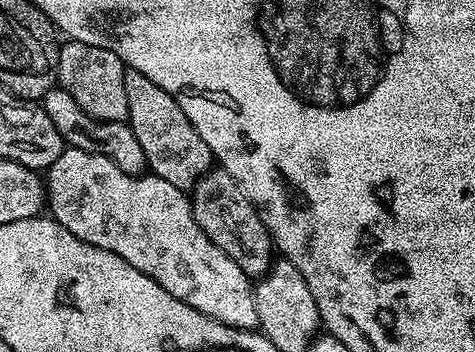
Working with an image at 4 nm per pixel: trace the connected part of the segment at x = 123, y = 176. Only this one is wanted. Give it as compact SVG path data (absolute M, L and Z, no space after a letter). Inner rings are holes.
M64 146L61 157L45 171L45 191L49 196L49 211L73 237L83 239L89 245L117 253L133 269L141 269L145 277L153 277L165 293L173 293L177 301L185 301L197 313L205 313L213 321L221 321L230 327L249 331L259 326L255 289L252 280L197 225L191 212L191 200L188 192L177 185L169 185L161 177L150 173L130 175L104 155L94 155L85 149Z

